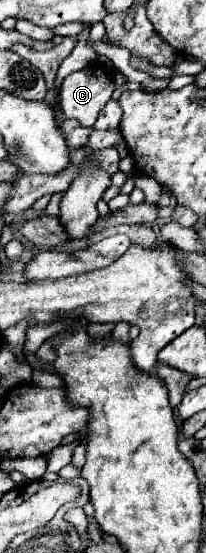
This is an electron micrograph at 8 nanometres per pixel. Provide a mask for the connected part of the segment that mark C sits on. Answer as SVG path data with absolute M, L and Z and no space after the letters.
M89 64L83 70L71 72L59 94L59 108L65 118L75 118L83 126L93 126L103 106L115 90L111 72L101 64Z

